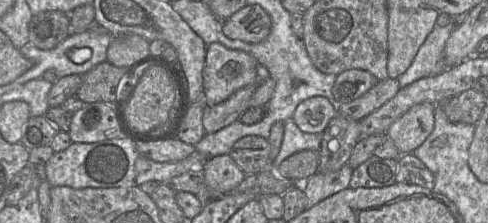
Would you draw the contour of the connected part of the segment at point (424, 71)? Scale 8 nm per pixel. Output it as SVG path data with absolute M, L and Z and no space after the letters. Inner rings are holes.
M452 23L445 27L435 24L431 33L420 46L410 67L398 77L400 88L404 88L419 79L438 75L445 70L445 46L454 29Z

